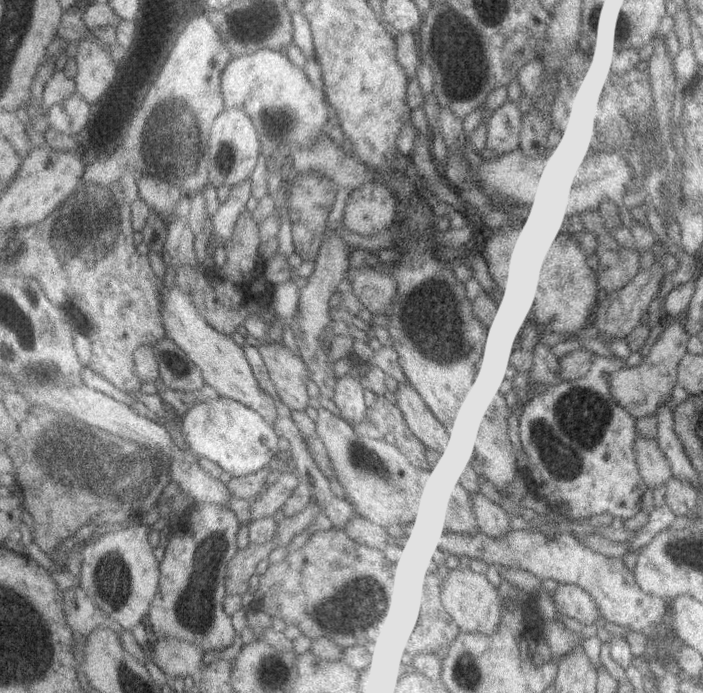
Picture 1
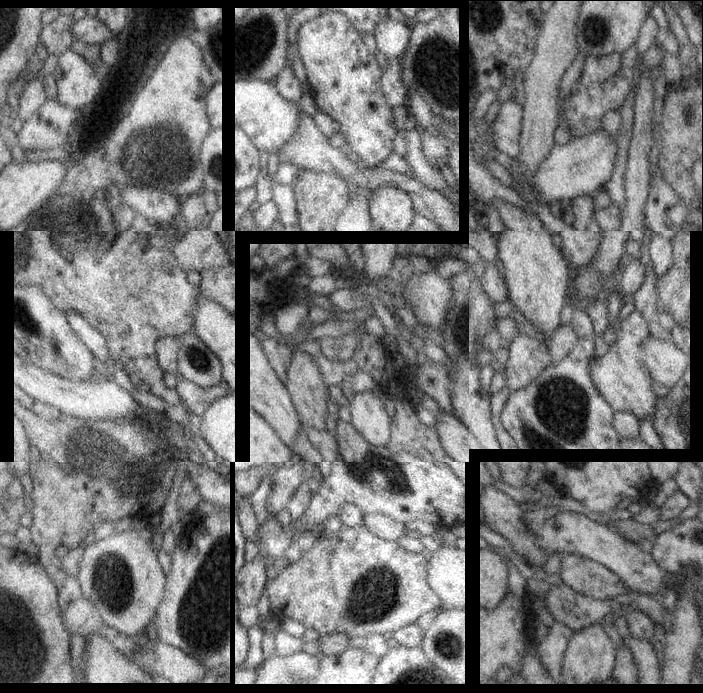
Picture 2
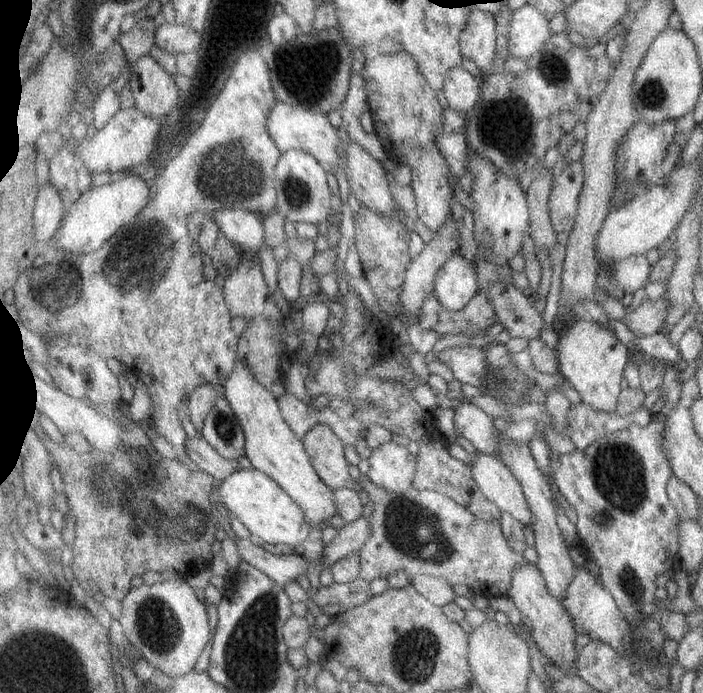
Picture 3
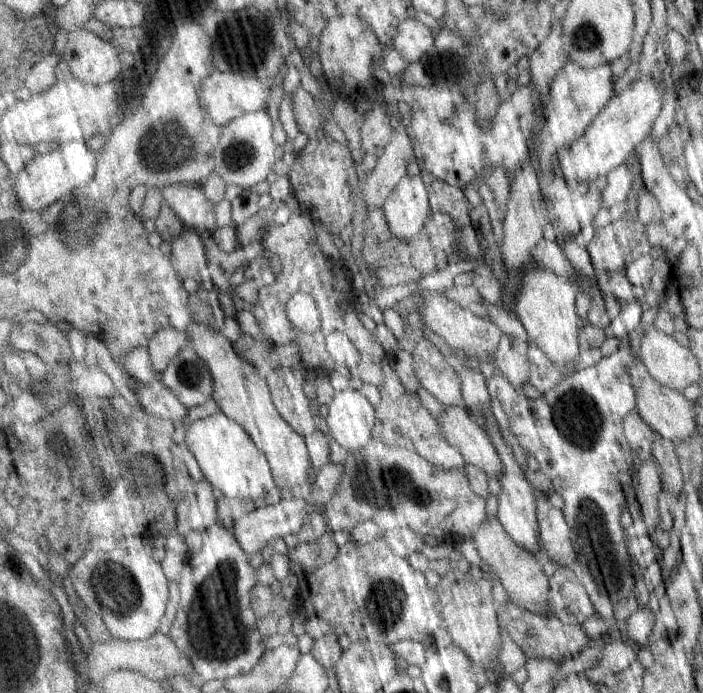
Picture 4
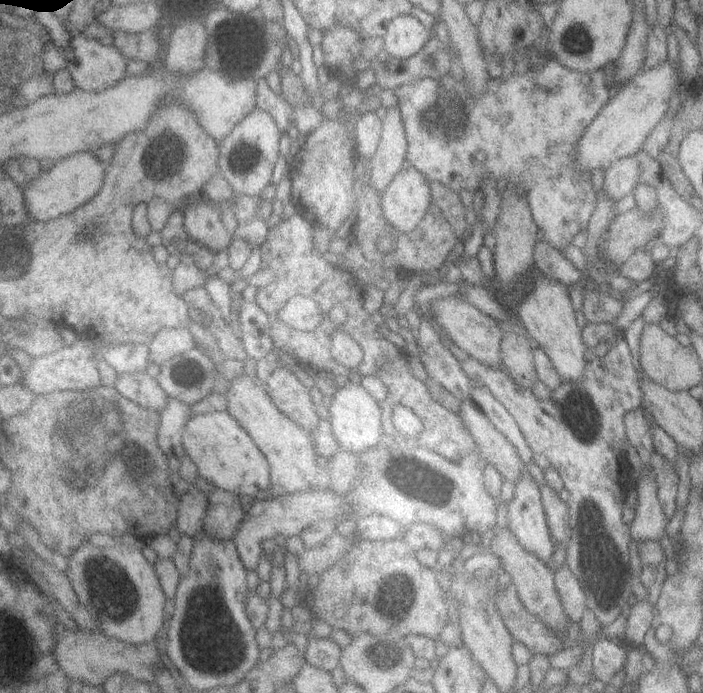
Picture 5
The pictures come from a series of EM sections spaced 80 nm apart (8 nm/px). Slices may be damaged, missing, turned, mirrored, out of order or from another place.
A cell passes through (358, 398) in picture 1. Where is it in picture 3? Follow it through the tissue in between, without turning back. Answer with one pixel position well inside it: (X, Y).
(393, 467)

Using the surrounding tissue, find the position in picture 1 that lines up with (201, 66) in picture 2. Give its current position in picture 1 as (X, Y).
(213, 43)

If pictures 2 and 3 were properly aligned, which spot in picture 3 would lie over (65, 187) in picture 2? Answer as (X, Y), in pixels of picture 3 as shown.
(147, 206)

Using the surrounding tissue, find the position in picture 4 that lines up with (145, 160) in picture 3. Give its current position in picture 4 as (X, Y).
(87, 130)

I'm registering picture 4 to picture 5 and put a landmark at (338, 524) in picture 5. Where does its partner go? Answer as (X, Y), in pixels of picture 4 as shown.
(333, 527)

